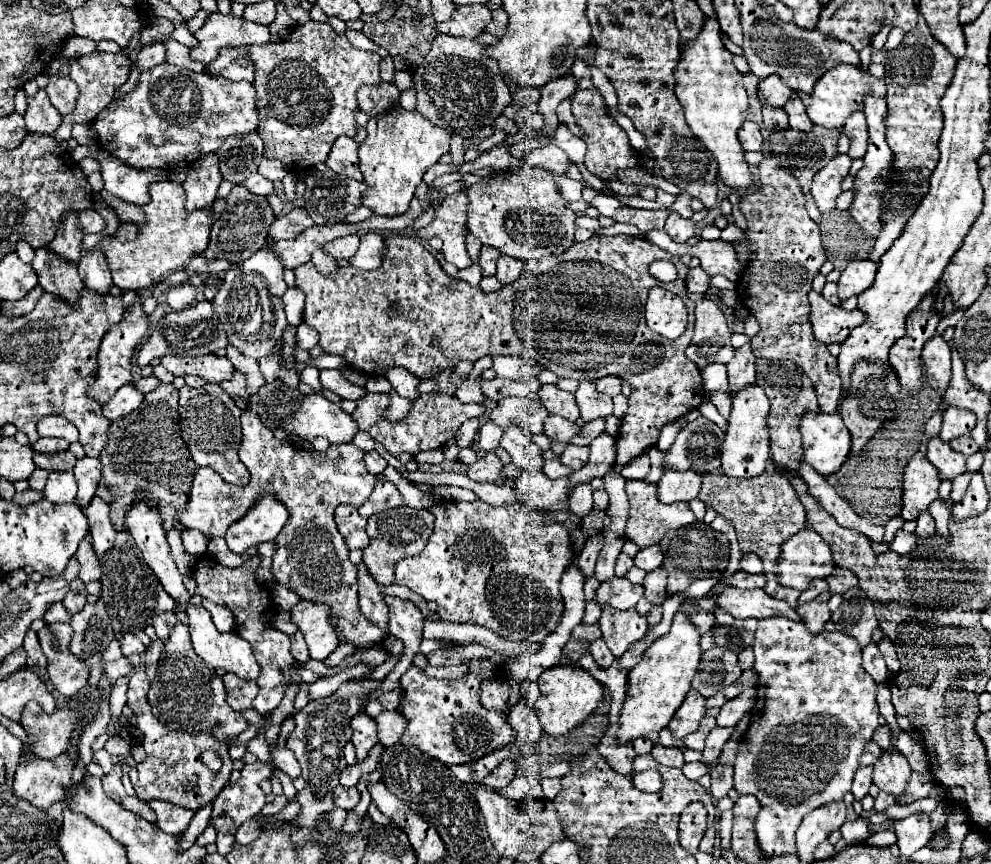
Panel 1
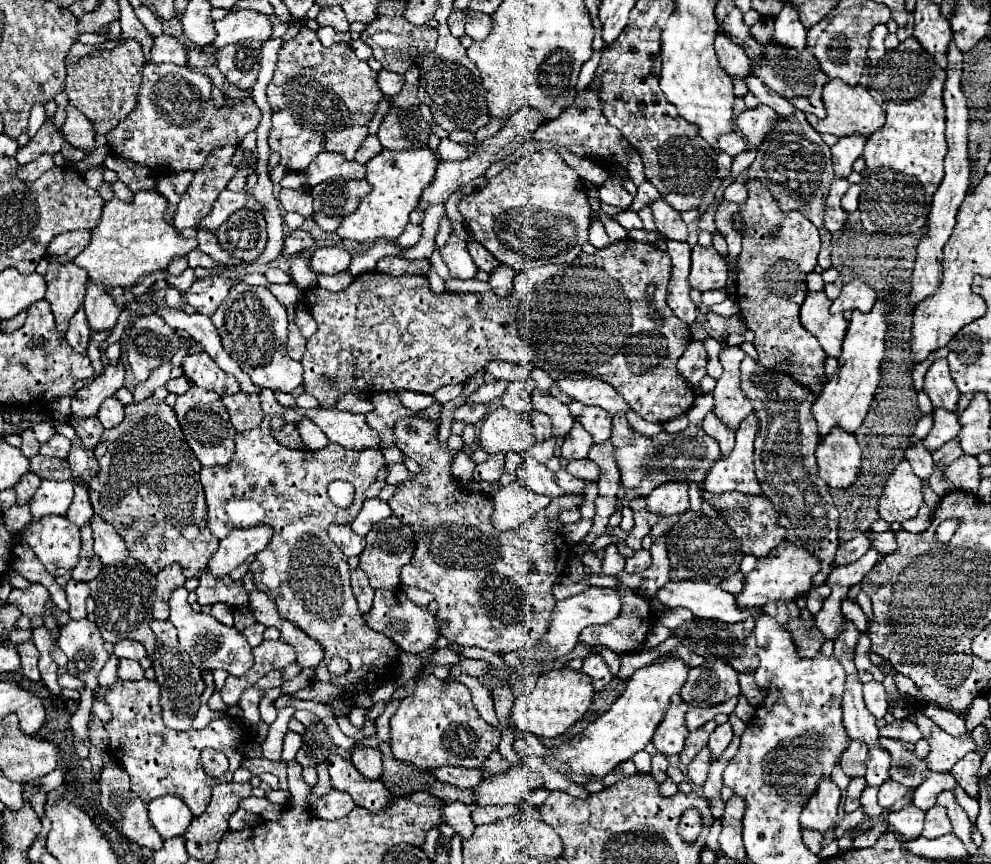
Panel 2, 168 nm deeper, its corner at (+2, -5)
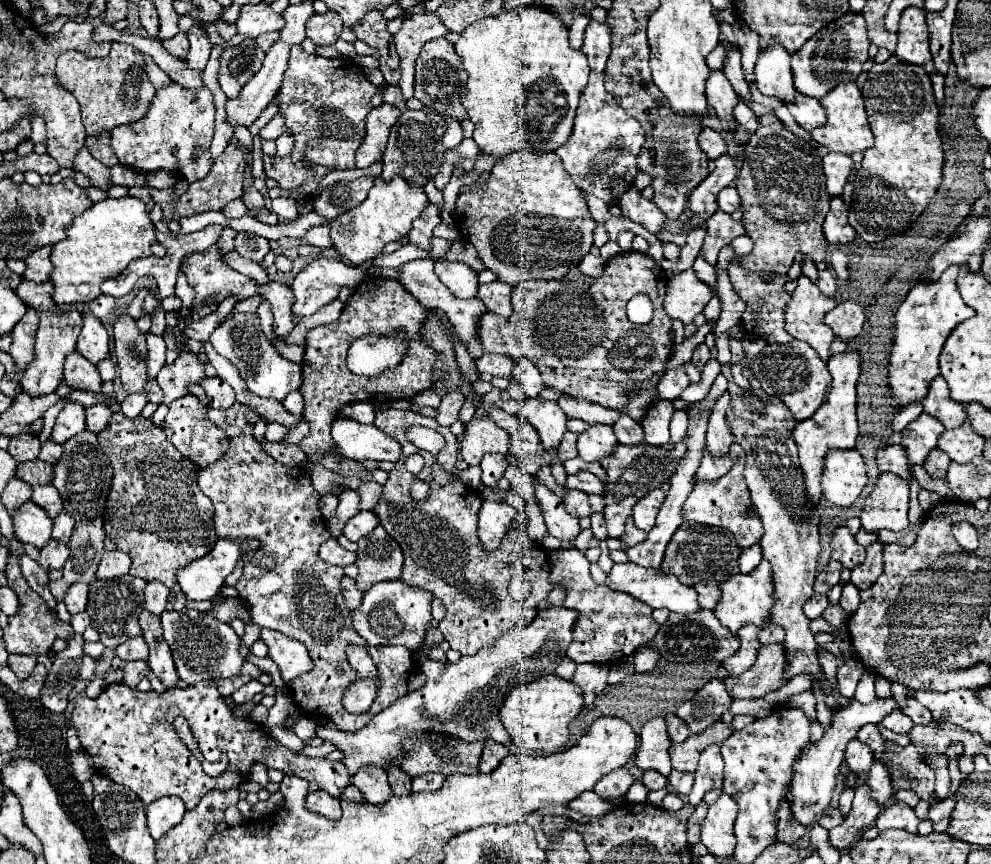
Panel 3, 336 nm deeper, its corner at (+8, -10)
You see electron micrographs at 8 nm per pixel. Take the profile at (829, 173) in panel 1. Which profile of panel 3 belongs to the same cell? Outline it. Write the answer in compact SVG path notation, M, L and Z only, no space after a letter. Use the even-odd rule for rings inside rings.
M842 197L830 199L830 213L824 221L824 235L832 245L848 245L854 241L856 231L848 223L848 207Z

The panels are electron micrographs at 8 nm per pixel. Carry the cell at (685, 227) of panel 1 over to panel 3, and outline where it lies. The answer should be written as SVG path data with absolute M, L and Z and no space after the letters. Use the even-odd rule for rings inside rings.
M636 187L628 189L622 197L620 197L620 209L622 213L632 219L634 223L642 225L644 229L648 229L650 233L658 233L664 231L664 213L656 207L654 201L644 199L640 195L640 191Z

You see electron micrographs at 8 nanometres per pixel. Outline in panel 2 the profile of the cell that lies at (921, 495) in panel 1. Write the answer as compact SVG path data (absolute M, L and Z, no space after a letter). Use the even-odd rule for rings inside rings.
M902 460L886 480L884 492L880 496L878 512L888 522L904 522L918 514L920 506L924 504L922 494L922 478L912 472L908 460Z

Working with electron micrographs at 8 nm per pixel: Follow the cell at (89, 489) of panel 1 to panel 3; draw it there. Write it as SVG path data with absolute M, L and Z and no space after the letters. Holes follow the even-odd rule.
M62 511L54 521L52 539L56 539L58 543L68 543L70 535L72 535L72 527L74 527L74 519L66 511Z

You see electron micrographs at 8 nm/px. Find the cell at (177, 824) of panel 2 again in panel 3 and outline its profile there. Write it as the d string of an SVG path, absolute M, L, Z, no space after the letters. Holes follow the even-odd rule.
M162 797L146 807L148 831L154 839L160 839L166 831L176 827L186 813L186 807L180 797Z

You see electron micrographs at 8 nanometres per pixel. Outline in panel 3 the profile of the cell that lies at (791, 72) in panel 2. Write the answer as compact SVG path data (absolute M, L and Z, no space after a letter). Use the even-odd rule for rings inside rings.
M796 93L796 101L788 103L786 107L792 113L794 121L802 129L806 129L806 131L822 127L826 123L826 113L824 113L824 109L822 109L822 105L820 105L818 99L812 99L812 97Z

